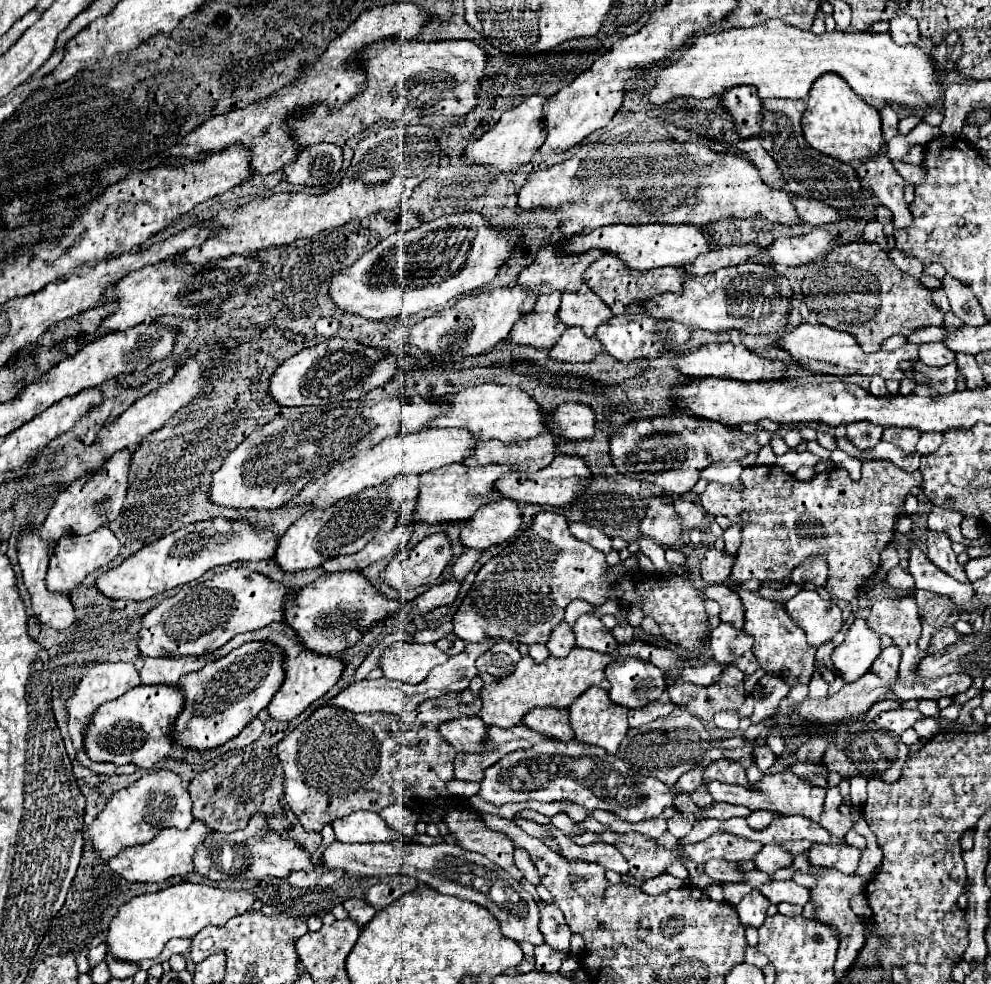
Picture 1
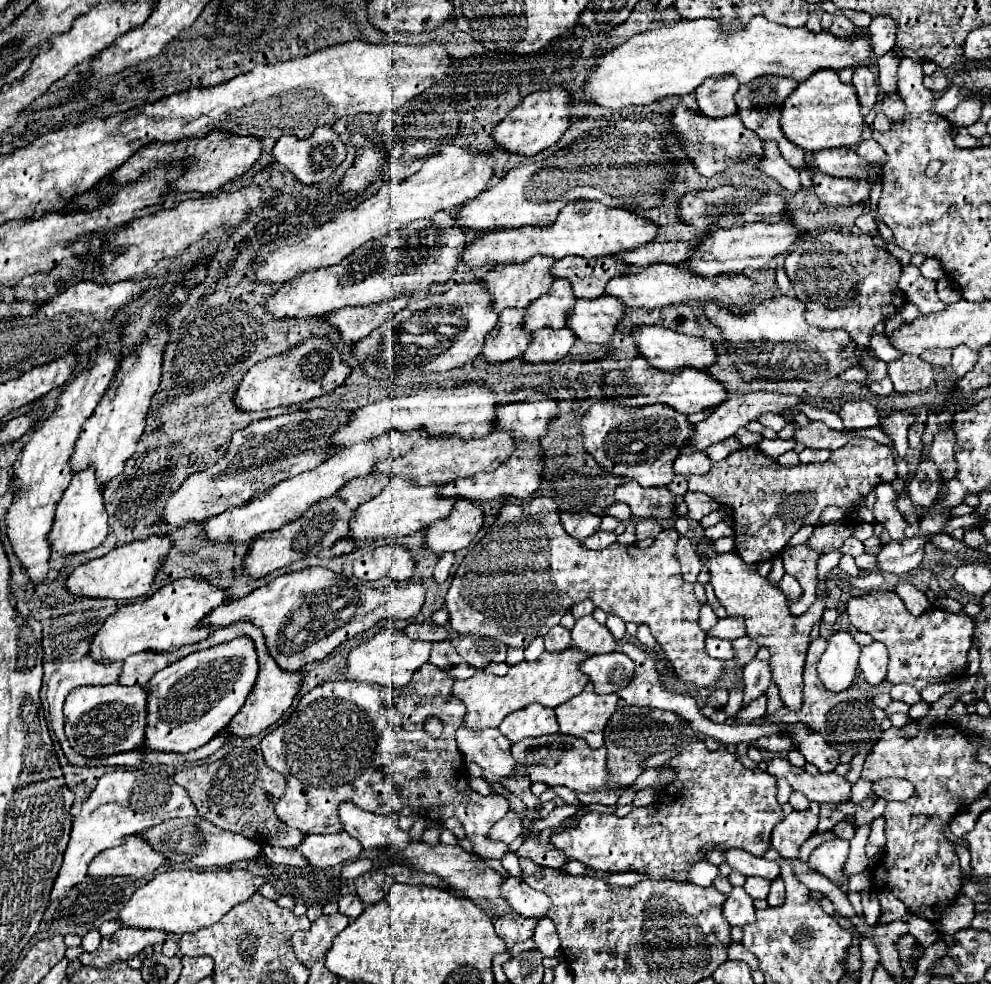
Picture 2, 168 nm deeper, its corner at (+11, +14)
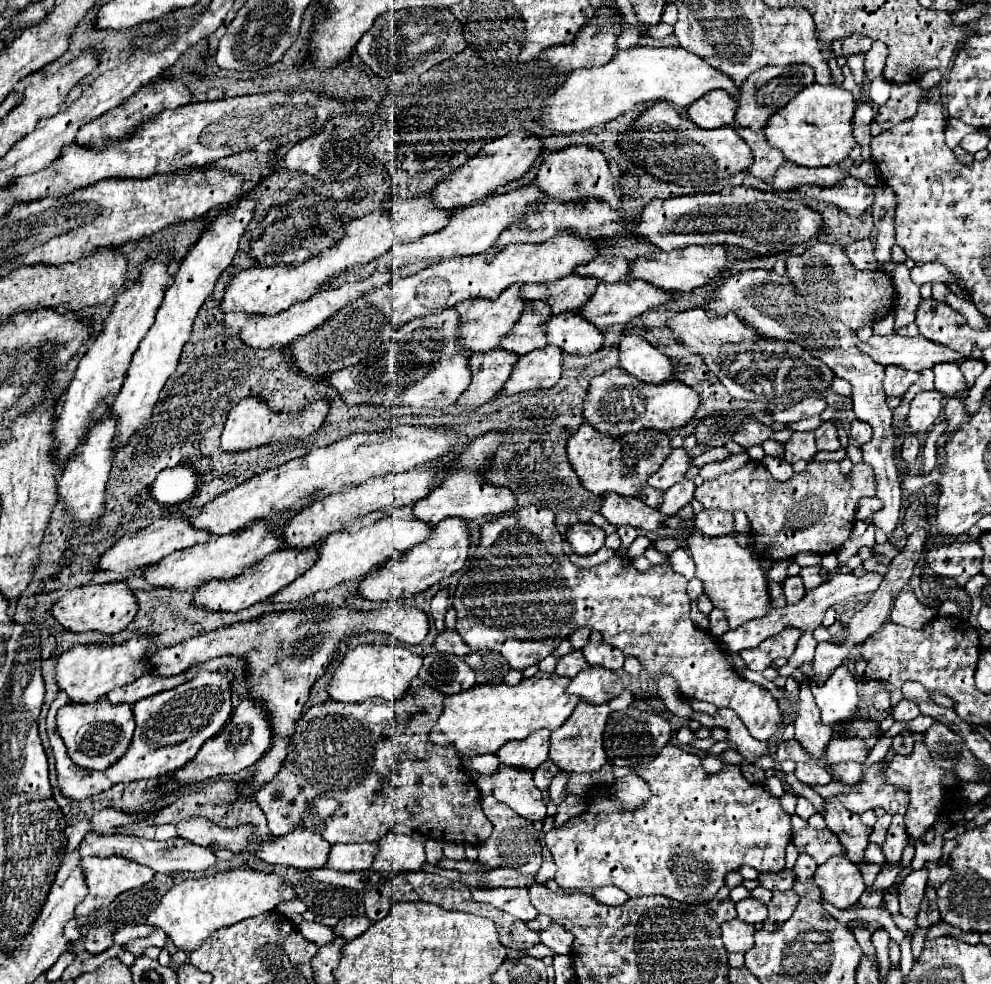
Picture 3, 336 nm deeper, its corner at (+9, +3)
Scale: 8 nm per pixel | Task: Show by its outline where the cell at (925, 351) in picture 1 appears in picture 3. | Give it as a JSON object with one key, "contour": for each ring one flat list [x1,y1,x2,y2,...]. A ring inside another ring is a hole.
{"contour":[[936,364,932,370,936,390,944,392,944,396,954,396,966,390,966,380,958,370,958,364]]}

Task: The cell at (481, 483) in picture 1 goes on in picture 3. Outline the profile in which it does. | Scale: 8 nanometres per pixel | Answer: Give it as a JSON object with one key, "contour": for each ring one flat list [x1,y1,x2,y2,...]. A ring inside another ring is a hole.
{"contour":[[386,516,376,520,374,524,368,524,360,528,354,534,348,532,332,532,326,542,320,546,320,560,306,570,300,578,296,578,292,584,282,588,272,600,274,602,298,602,310,596,316,590,330,590,340,582,346,580,356,580,370,572,374,566,384,564,390,558,404,556,414,544,420,544,422,540,430,538,430,532,434,532,434,526,426,526,422,520,412,518,412,520,400,520,396,516]]}

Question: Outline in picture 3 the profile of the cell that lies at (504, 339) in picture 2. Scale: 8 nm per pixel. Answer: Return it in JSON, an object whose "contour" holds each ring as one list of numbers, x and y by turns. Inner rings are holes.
{"contour":[[494,348,494,352,472,356,470,370,474,380,456,404,470,408,488,402,504,388,518,360,520,356,514,356,514,352,506,352,504,348]]}

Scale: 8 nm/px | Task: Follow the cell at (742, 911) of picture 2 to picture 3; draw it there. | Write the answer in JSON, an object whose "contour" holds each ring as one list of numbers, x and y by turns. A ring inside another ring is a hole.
{"contour":[[728,920,722,924,722,940,728,952,746,952,754,944,756,928,744,920]]}

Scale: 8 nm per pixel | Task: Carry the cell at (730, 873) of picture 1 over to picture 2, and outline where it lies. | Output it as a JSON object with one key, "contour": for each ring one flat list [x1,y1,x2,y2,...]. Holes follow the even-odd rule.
{"contour":[[740,849,726,851,726,861,734,871,740,871,744,875,754,875,754,877,764,877,764,879,780,877,780,865,776,861,754,857,752,853,744,853]]}

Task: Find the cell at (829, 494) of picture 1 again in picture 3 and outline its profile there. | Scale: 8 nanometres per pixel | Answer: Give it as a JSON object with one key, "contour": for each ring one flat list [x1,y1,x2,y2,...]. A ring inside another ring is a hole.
{"contour":[[750,460,742,468,730,474,722,474,714,480,706,480,702,486,696,488,694,498,704,506,704,508,718,508,718,510,742,510,748,520,750,520,750,538,754,540,754,554,760,560,770,560,770,562,780,562,796,556,798,552,814,552,820,554,820,524,840,524,840,522,822,522,822,518,832,518,832,516,844,516,850,520,854,518,856,504,862,496,874,496,874,472,870,464,864,460,852,466,850,474,844,474,838,466,838,462,810,462,808,468,800,474,794,474,790,480,780,482,774,480,774,476,766,470,762,462]]}

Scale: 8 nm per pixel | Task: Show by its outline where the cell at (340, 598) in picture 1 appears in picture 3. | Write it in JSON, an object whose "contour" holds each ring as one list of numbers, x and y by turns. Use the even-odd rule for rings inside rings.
{"contour":[[392,604,384,610,356,610,350,606,320,606,320,608,304,608,304,610,286,610,286,612,266,612,260,618,248,620,248,622,234,622,228,624,224,628,218,628,214,632,206,632,202,636,196,638,188,638,176,646,170,648,162,648,156,654,150,656,150,664,156,670,156,674,160,676,170,676,170,674,178,674,184,672,188,666,192,666,194,662,204,662,208,658,216,658,216,656,224,656,224,654,236,654,236,656,246,656,250,662,250,676,248,676,248,686,252,690,252,694,256,698,266,700,266,708,272,716,272,732,274,732,274,744,272,750,268,750,268,754,262,756,258,770,254,772,254,784,252,784,252,792,248,796,254,796,254,792,268,780,272,780,276,776,276,772,280,770,280,764,286,756,286,746,288,746,288,736,294,732,294,724,296,720,302,716,304,704,308,700,308,690,312,688,312,684,328,670,328,666,332,664,334,656,338,654,340,642,344,642,348,636,360,636,366,632,382,632,382,634,390,634,394,638,398,638,404,644,420,644,426,634,428,634,428,616,416,608,416,606,400,606,400,604]]}

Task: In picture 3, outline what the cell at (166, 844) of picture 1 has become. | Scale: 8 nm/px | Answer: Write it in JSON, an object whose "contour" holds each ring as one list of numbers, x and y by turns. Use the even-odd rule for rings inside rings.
{"contour":[[88,856,82,860,82,868,88,882,88,896,78,904,76,914,90,914,110,904,118,894,144,886,154,878,154,870,142,864,134,864,124,856]]}

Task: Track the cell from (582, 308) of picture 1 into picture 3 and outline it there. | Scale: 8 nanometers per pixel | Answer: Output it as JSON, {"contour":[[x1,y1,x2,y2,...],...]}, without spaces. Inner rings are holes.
{"contour":[[542,300,530,302,526,306,526,310,522,312,514,330,510,330,502,338,500,348,516,352,520,356,528,354,536,348,544,348,546,346,546,332,542,332,542,324,550,318,552,318,552,312,546,302,542,302]]}

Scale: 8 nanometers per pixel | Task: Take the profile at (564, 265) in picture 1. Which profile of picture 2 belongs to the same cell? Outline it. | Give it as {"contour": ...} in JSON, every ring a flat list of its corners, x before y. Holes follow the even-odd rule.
{"contour":[[532,257,532,261,526,261,524,265,498,265,496,269,490,269,486,273,486,291,490,293,490,303,492,309,500,315,504,307,528,307,536,297,548,293,552,285,552,275,550,267,554,265,552,259,548,257]]}

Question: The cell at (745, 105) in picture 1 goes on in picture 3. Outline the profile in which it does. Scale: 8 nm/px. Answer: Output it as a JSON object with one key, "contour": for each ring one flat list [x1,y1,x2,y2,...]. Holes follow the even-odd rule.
{"contour":[[714,90,714,92,708,92,706,96,702,96,702,100,696,100,694,104,690,104,688,118,706,130,722,128,722,126,732,124,736,108,738,108,738,104,732,94]]}

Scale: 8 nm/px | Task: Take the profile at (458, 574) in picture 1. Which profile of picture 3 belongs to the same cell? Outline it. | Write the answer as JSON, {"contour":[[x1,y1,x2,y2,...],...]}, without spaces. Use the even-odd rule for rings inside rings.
{"contour":[[442,588,438,594,432,596,432,604,430,604,434,626,438,632,444,630,444,614,446,614,448,606,450,606,450,592,448,592,448,588]]}

